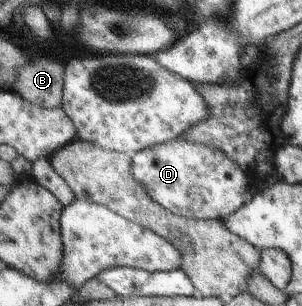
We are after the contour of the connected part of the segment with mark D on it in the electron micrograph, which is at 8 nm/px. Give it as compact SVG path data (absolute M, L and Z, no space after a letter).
M181 139L136 152L133 175L158 205L173 214L199 220L223 219L249 203L260 191L252 178L217 147Z

